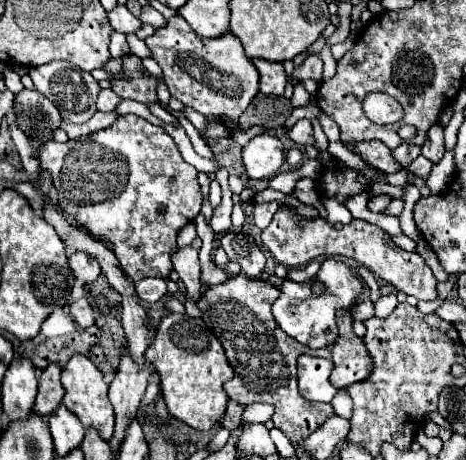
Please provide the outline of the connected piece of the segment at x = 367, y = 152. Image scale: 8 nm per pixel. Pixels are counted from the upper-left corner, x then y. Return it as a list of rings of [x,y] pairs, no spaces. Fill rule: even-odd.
[[[362,141],[362,143],[350,145],[348,149],[358,153],[368,165],[380,169],[382,173],[396,173],[402,169],[402,167],[394,167],[394,161],[390,159],[390,149],[382,141],[368,141],[368,143]]]

